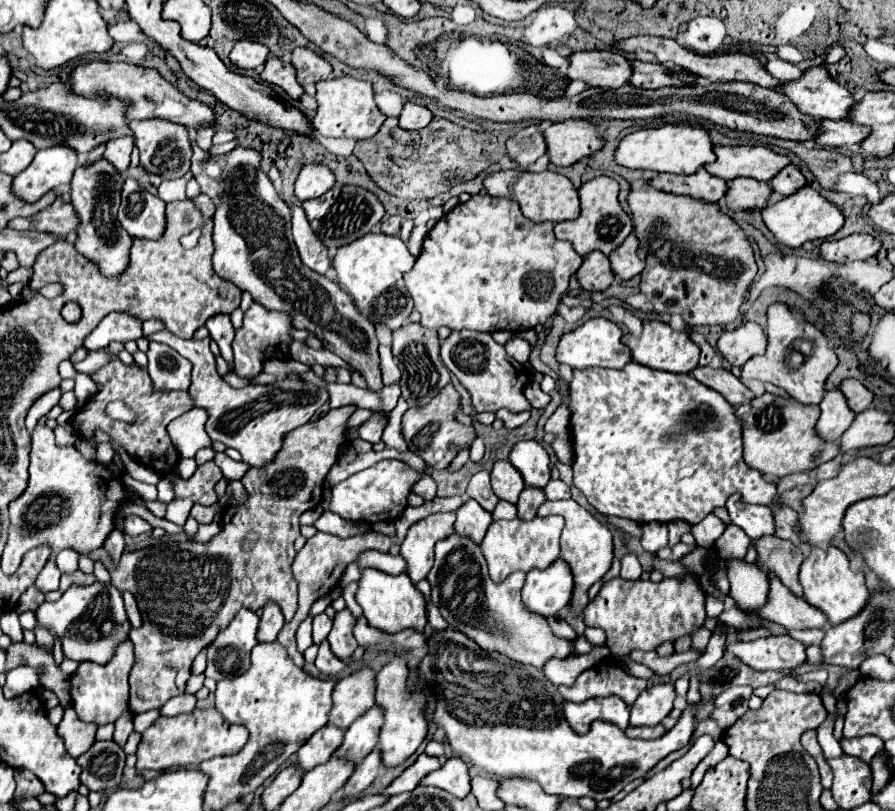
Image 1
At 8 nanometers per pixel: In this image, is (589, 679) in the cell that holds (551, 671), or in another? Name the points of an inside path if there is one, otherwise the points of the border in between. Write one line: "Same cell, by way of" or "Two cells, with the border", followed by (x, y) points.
Two cells, with the border (558, 687), (574, 685), (576, 678), (584, 670), (598, 667), (603, 661), (610, 660)

